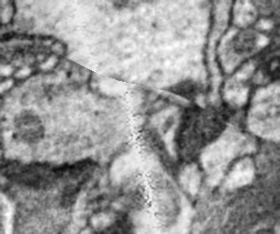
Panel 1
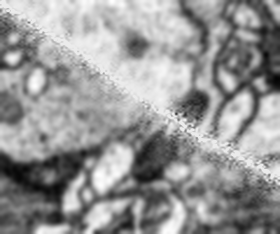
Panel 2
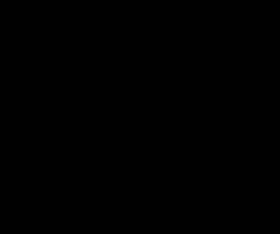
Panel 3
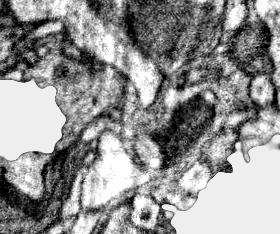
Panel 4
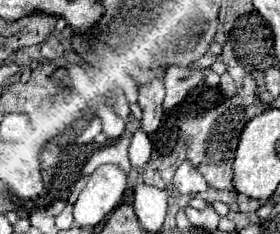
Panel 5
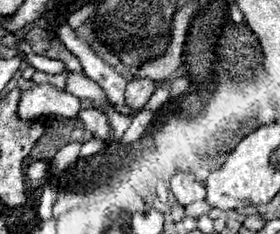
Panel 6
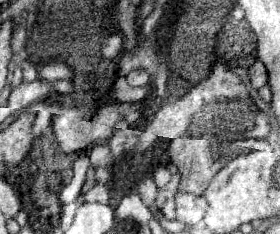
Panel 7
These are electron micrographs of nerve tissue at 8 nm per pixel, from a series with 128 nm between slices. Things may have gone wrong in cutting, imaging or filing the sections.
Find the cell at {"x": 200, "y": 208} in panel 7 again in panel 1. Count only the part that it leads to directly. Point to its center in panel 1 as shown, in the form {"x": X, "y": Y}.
{"x": 236, "y": 93}

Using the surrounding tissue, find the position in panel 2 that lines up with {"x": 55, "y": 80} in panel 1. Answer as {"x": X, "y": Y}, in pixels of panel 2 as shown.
{"x": 46, "y": 65}

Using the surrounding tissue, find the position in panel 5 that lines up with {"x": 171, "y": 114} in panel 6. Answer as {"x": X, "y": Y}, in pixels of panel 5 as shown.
{"x": 184, "y": 101}

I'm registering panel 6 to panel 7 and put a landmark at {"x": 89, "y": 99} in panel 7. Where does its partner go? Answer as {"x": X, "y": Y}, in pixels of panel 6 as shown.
{"x": 96, "y": 107}

